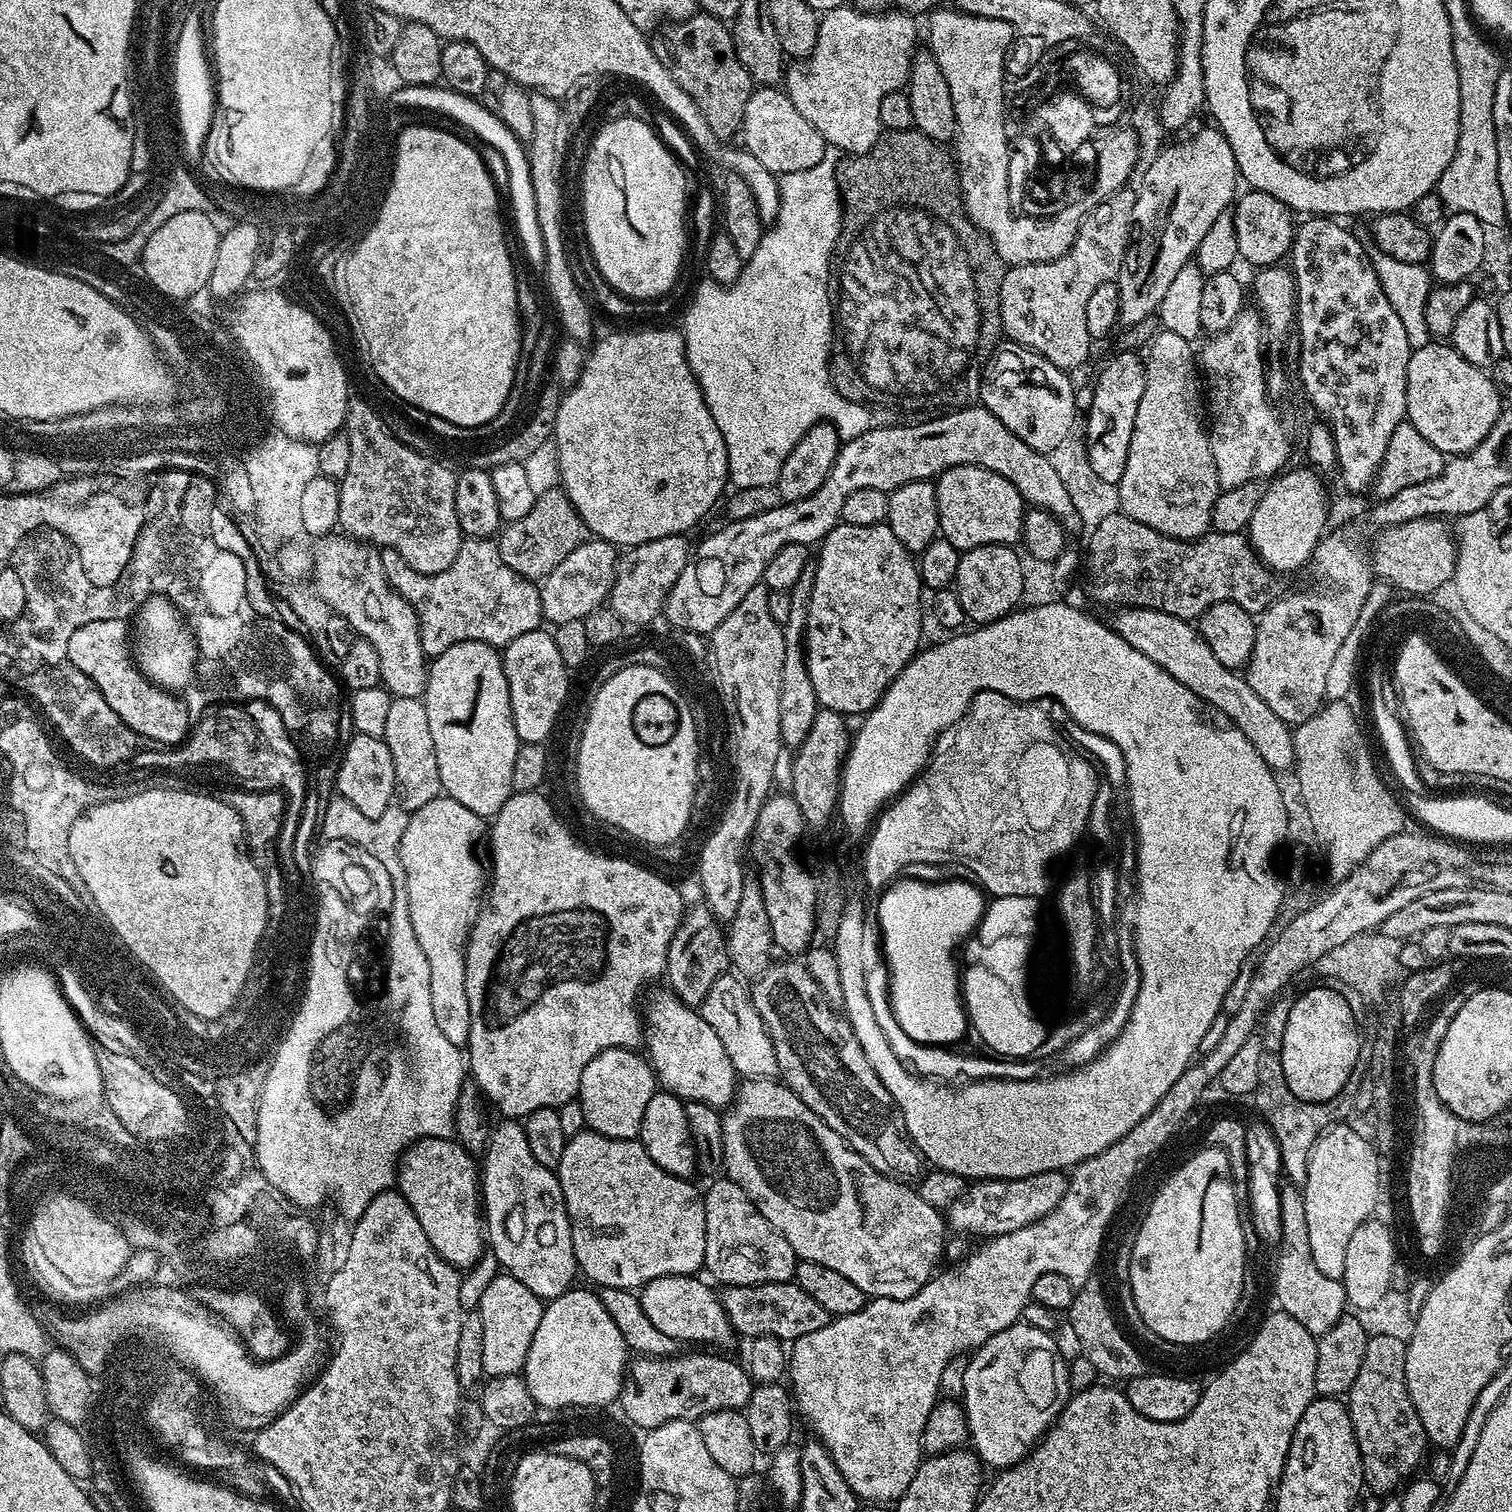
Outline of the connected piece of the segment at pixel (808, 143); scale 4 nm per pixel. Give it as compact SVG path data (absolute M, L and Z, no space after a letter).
M760 86L750 94L750 102L746 102L746 114L742 125L743 136L743 147L747 148L750 154L754 154L754 158L758 158L758 162L762 162L766 170L777 174L794 170L810 170L810 166L818 166L818 162L822 162L822 154L826 147L822 134L798 114L797 107L786 92L776 86Z

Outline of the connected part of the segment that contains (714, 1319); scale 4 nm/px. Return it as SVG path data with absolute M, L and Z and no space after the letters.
M699 1275L663 1276L654 1278L638 1295L646 1318L654 1325L654 1330L662 1330L669 1338L687 1342L692 1346L712 1346L708 1344L728 1344L734 1339L732 1324L726 1318L724 1301L711 1283L703 1284Z

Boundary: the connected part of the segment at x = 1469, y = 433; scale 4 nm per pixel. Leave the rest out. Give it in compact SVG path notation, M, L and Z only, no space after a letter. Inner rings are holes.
M1438 340L1412 351L1407 363L1406 404L1407 421L1446 456L1478 446L1504 408L1491 375L1467 362L1449 343Z

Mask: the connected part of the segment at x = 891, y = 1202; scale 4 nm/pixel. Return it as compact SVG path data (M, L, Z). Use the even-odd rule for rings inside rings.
M745 1079L732 1103L723 1109L721 1134L723 1175L746 1190L750 1202L790 1242L797 1258L838 1270L868 1298L910 1298L932 1279L936 1263L946 1252L946 1220L941 1209L930 1206L911 1183L892 1180L870 1166L779 1079Z

